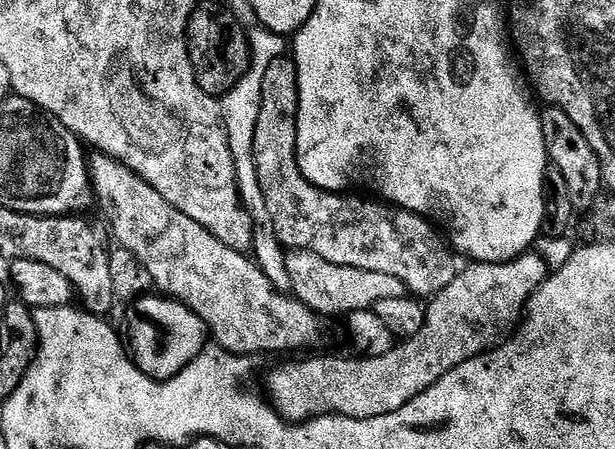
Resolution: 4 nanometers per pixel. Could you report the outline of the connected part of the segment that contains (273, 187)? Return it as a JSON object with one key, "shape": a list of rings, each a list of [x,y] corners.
{"shape":[[[292,59],[271,62],[267,74],[263,74],[253,148],[263,201],[267,204],[275,234],[286,249],[310,252],[339,266],[389,274],[401,279],[417,298],[436,296],[457,275],[459,268],[453,265],[454,253],[446,237],[424,216],[390,208],[373,198],[363,198],[360,204],[325,200],[324,190],[305,179],[297,165],[297,68]]]}

